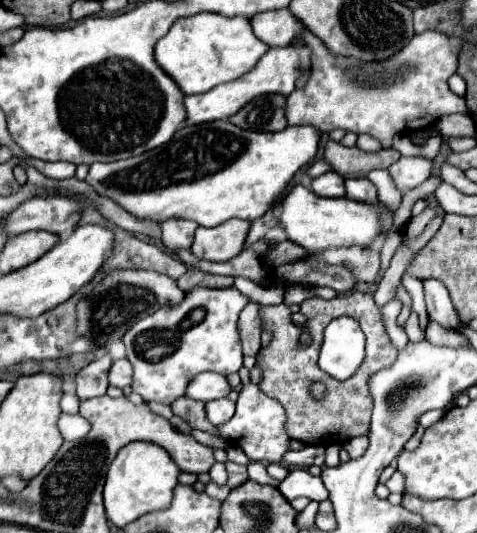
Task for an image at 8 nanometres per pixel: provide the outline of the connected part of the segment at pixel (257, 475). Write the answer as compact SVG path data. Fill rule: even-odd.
M252 462L252 464L248 466L248 476L250 476L254 482L258 482L258 484L272 484L272 486L278 486L278 484L280 484L278 480L274 480L274 478L270 478L270 476L266 474L266 468L264 468L262 462Z

